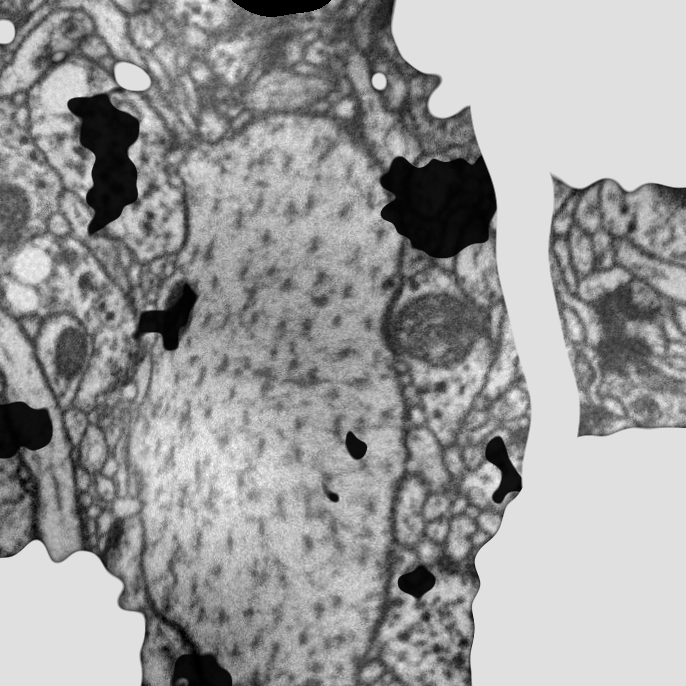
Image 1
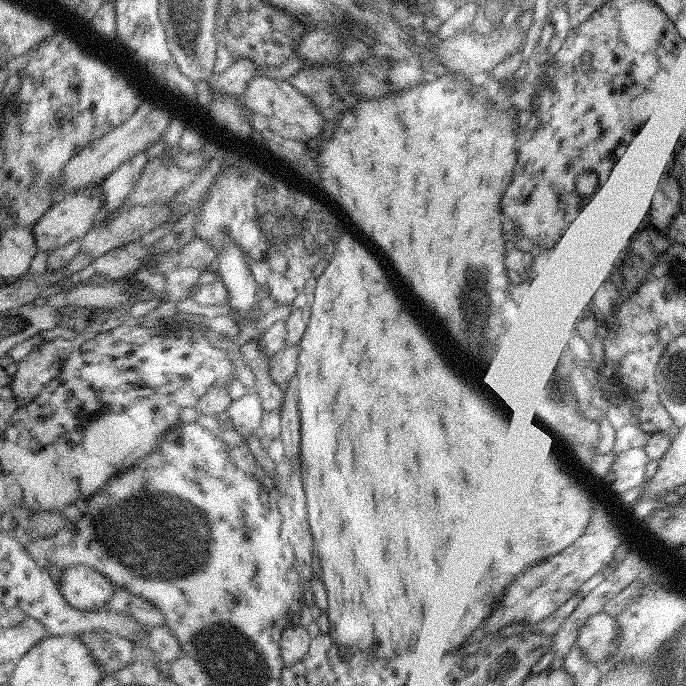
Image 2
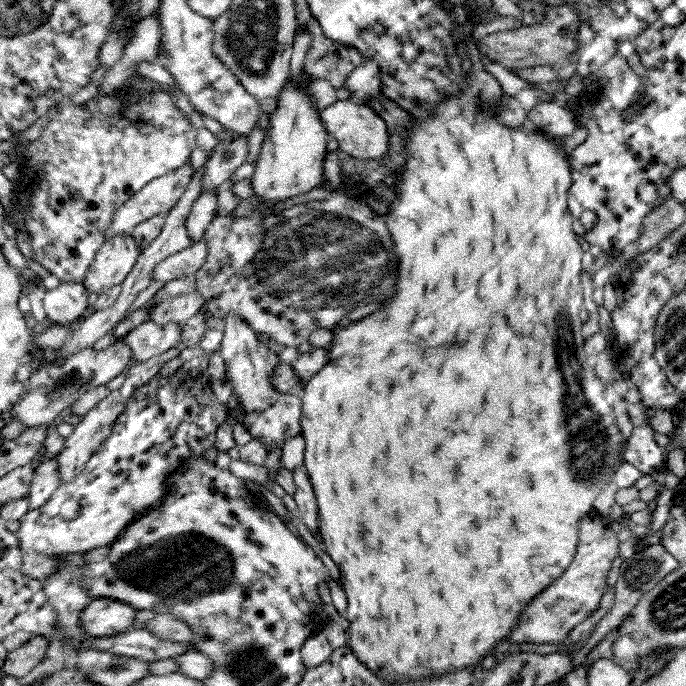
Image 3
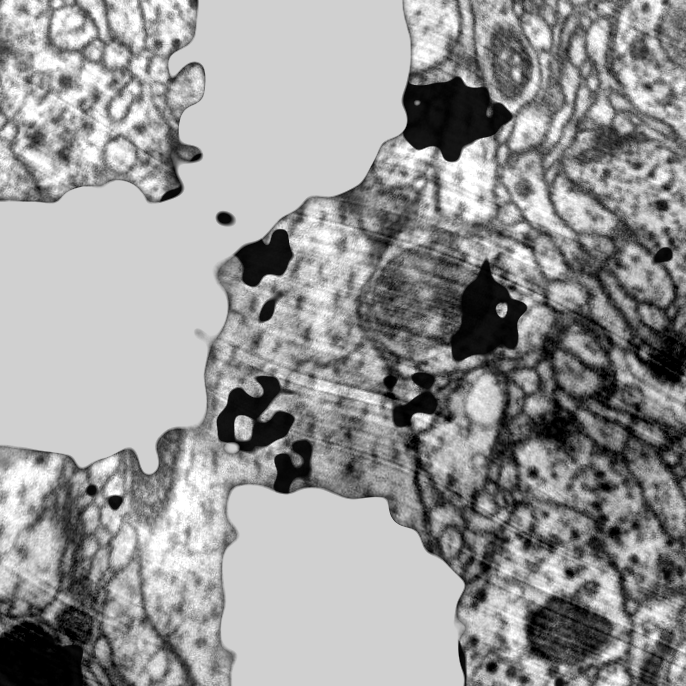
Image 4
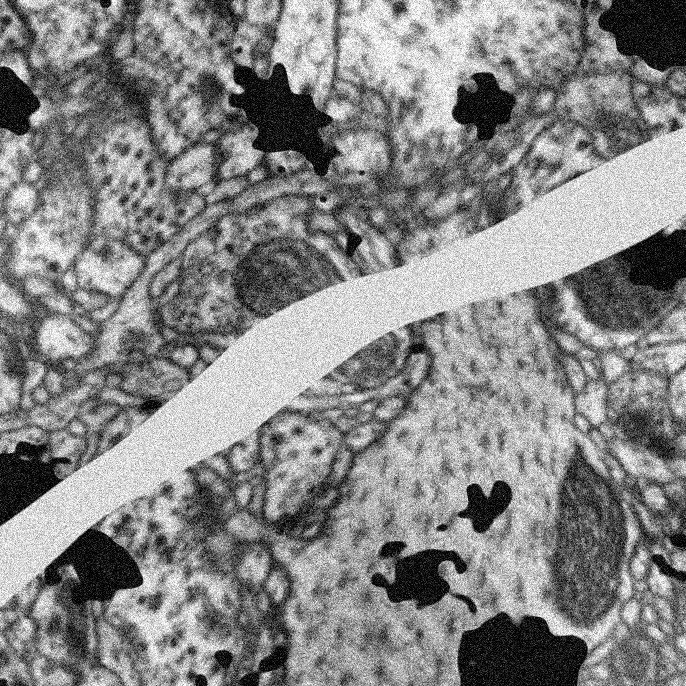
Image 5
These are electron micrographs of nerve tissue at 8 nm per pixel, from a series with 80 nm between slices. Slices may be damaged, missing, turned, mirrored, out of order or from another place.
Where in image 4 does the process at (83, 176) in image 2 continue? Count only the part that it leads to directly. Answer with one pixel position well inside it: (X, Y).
(577, 209)

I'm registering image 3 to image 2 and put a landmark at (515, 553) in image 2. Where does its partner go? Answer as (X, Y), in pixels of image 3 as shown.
(512, 579)

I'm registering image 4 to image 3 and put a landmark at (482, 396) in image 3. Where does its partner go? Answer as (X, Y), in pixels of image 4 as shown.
(243, 424)

